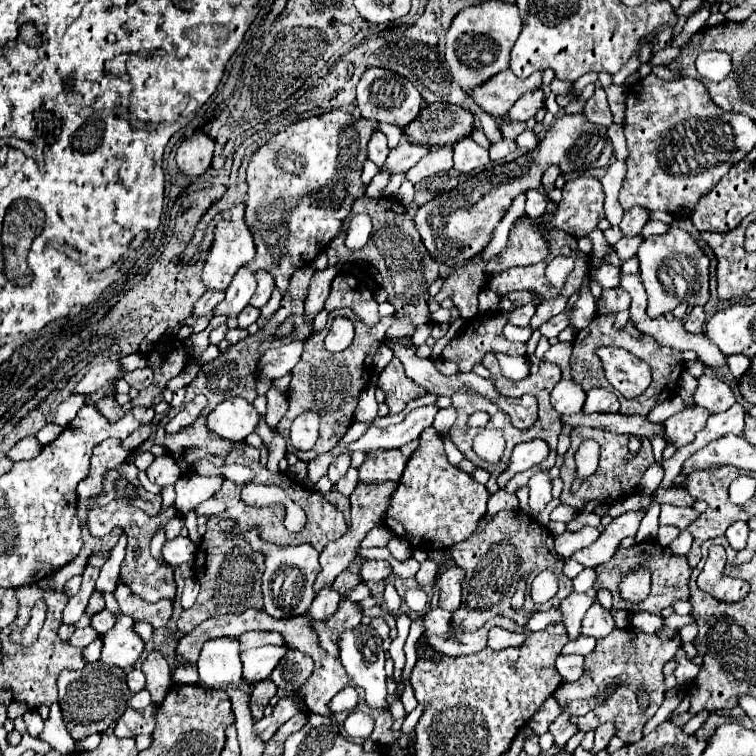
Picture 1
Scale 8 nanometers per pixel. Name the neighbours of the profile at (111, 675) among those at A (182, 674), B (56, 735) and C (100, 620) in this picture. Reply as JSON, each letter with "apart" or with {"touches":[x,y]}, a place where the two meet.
{"A":"apart","B":{"touches":[64,722]},"C":"apart"}

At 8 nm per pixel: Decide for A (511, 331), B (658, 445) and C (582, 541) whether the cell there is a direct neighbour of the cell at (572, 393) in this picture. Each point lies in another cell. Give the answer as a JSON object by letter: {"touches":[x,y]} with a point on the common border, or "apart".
{"A":"apart","B":"apart","C":"apart"}

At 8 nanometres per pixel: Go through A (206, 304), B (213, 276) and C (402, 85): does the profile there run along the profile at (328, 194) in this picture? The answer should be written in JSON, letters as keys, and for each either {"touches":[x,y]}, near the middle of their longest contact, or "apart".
{"A":"apart","B":{"touches":[253,241]},"C":{"touches":[369,119]}}

